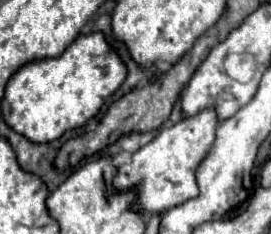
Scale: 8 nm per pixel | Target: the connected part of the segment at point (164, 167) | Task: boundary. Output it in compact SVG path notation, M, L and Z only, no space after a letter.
M207 107L193 117L183 117L169 129L161 129L161 133L151 143L133 153L129 163L119 167L119 175L113 179L113 185L117 189L127 189L139 183L139 203L135 205L135 209L143 213L163 213L175 205L185 203L189 197L197 197L199 189L195 181L195 171L197 165L201 165L201 157L209 153L209 145L213 145L213 133L217 125L219 119L215 109Z

